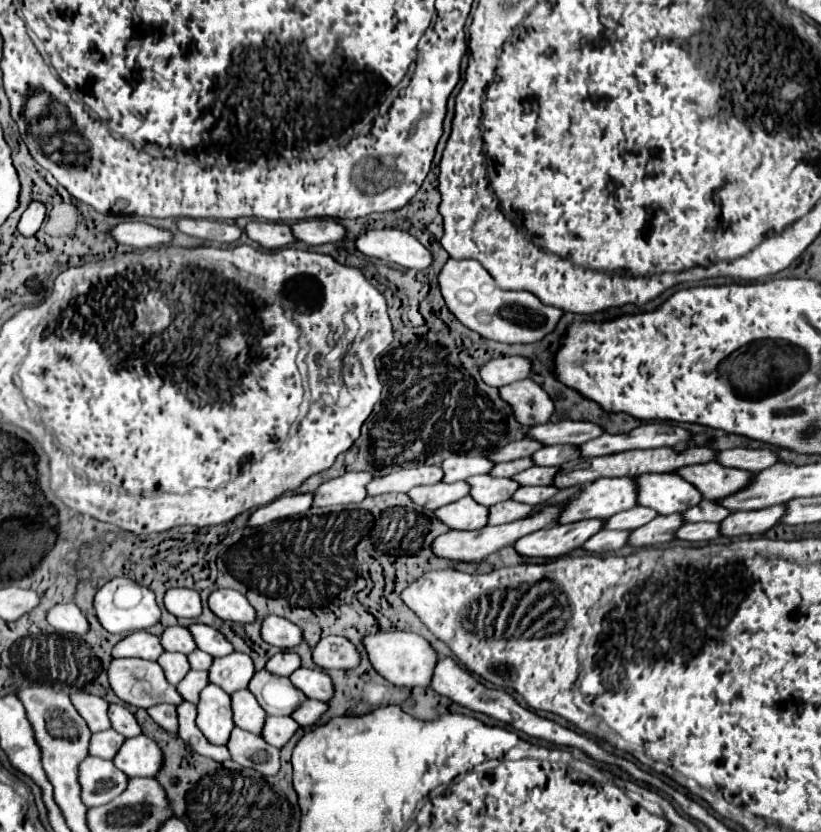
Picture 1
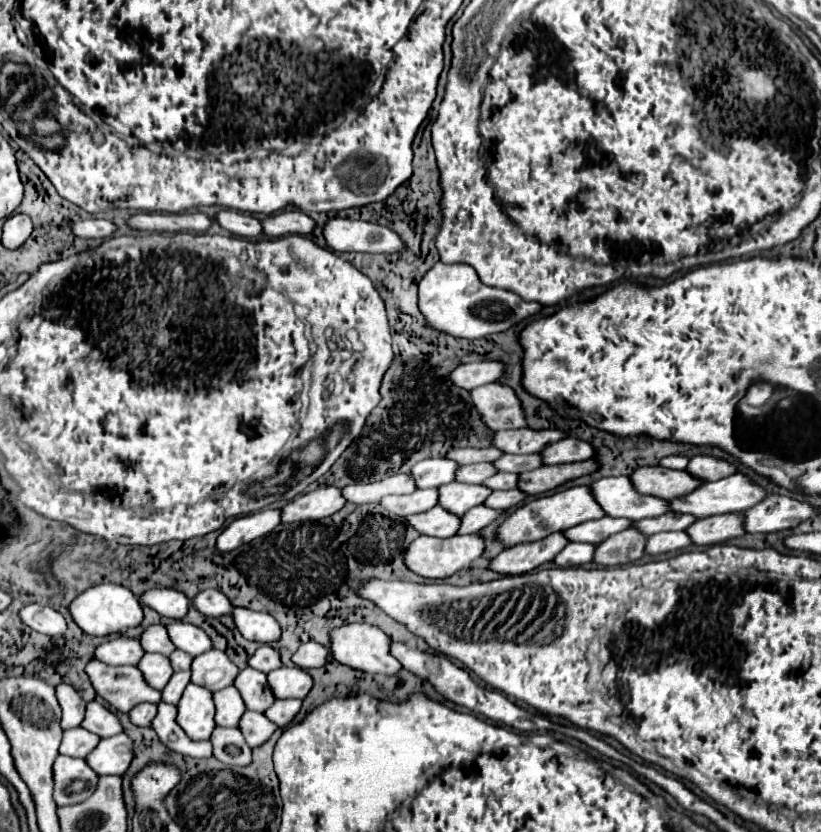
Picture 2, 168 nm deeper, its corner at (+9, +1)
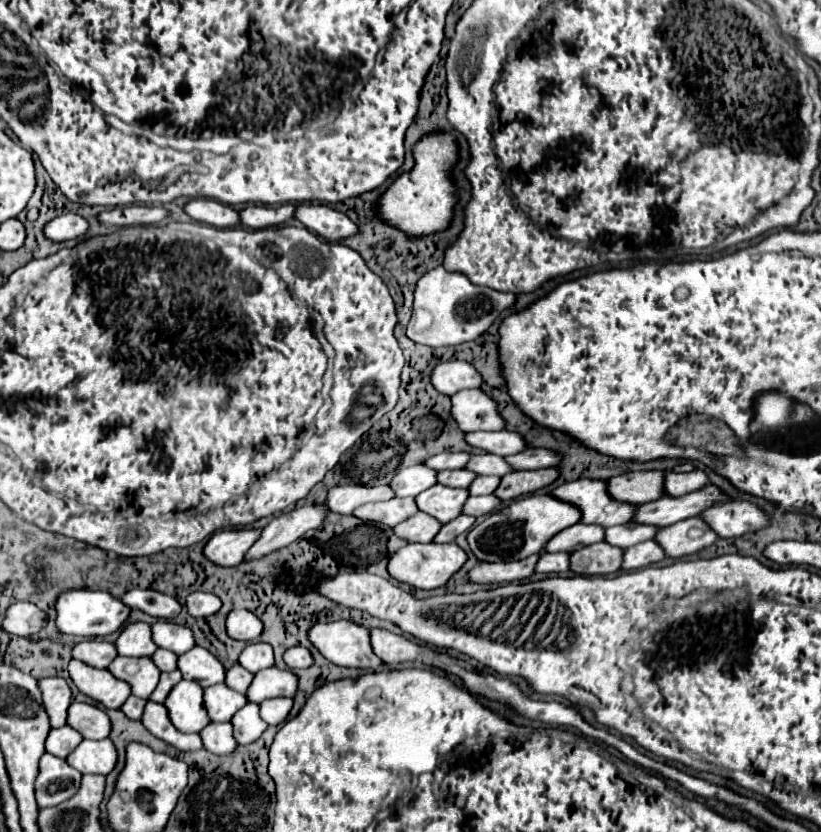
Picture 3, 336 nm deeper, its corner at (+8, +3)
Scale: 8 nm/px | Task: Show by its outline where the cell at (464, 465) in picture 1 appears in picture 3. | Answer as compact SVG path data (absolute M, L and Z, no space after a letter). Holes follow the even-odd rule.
M415 464L409 466L405 470L401 470L393 480L391 480L391 488L395 490L395 494L399 498L405 496L417 496L423 490L431 488L437 484L437 472L431 470L425 464Z

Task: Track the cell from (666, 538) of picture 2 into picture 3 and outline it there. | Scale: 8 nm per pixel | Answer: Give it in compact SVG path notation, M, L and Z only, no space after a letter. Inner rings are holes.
M647 540L643 544L635 544L635 546L627 548L625 558L623 558L623 570L645 568L645 566L661 562L661 560L665 560L663 548L655 540Z

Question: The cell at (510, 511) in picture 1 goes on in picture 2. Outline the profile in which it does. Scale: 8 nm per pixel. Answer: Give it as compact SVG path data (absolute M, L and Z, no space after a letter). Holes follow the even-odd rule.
M484 504L470 508L460 522L458 534L476 534L478 530L482 530L486 524L490 524L492 520L496 520L502 512L494 512L492 508L486 508Z

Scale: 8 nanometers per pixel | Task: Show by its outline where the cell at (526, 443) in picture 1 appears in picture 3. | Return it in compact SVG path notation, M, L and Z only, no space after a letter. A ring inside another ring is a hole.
M441 452L433 458L429 458L425 464L437 472L445 470L445 468L455 470L455 468L465 468L465 464L471 460L471 456L473 454L469 454L469 452Z

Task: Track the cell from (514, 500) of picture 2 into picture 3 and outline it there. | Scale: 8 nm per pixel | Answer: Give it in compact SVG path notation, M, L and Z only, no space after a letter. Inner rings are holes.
M495 494L469 496L467 502L465 502L465 506L463 506L463 514L471 514L475 518L481 518L485 514L491 514L499 504L501 504L501 500Z

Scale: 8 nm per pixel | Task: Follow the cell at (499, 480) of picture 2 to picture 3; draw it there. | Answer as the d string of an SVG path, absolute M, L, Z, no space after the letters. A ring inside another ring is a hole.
M477 476L473 480L473 484L469 486L469 492L473 496L481 496L481 494L493 494L499 486L501 478L495 478L495 476Z

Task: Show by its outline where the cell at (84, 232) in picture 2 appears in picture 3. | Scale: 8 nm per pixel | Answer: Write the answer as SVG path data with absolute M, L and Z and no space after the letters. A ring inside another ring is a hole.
M65 214L65 216L59 216L59 218L51 220L45 226L45 236L55 240L55 242L65 242L65 240L79 238L79 236L87 234L87 230L89 230L89 222L83 216Z

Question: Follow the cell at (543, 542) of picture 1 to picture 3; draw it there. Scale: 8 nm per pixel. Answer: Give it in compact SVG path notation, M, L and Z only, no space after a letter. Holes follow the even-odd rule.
M533 554L533 558L523 558L519 562L479 562L471 572L471 582L481 584L507 584L507 582L519 582L529 578L535 572L535 562L541 558L539 554Z

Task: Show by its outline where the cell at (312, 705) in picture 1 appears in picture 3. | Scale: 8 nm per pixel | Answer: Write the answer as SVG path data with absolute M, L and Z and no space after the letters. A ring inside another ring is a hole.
M271 698L271 700L261 702L259 706L261 706L261 718L267 724L275 726L275 724L285 722L285 718L289 716L293 708L293 698Z

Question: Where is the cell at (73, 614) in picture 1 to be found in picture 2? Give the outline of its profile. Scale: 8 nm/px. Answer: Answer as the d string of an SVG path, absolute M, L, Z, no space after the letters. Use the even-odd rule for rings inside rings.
M28 604L20 610L20 620L46 636L62 636L66 632L66 622L60 612L56 612L50 606L40 606L40 604Z

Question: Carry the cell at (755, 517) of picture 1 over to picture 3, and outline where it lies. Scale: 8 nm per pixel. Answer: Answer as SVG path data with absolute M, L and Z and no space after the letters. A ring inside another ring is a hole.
M693 516L661 528L655 540L665 548L667 556L681 558L715 544L719 536L711 530L711 526L707 526L707 522L703 522L701 516Z

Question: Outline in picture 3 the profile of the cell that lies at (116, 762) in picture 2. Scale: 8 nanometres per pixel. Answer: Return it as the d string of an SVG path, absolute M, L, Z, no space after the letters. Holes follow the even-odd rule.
M109 738L83 740L67 756L67 762L81 774L109 774L117 764L117 750Z

